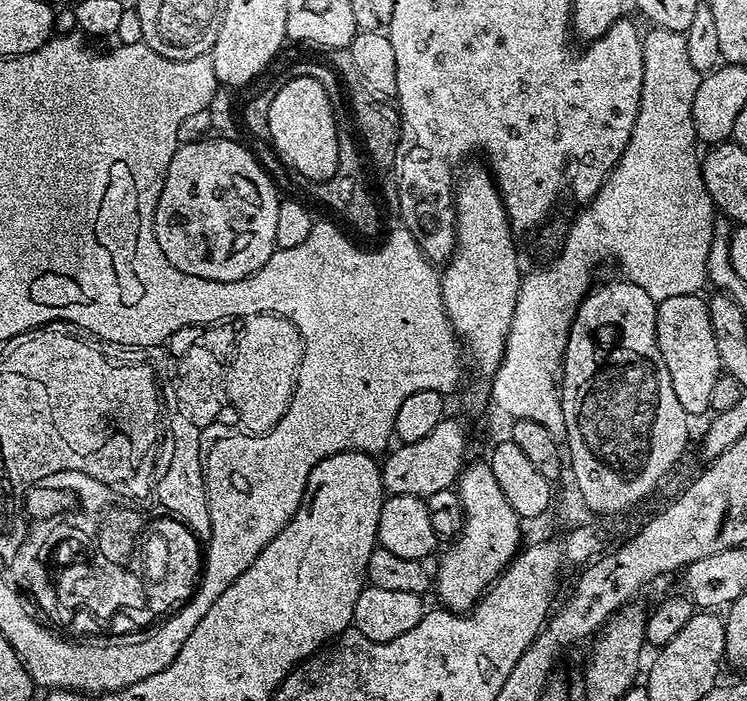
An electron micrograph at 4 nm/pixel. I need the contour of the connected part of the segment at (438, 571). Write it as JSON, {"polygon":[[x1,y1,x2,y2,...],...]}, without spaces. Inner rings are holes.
{"polygon":[[476,460,465,463,464,470,460,474,458,481,458,491,460,501,464,507,464,525,460,535,455,537,447,545,444,557,440,560,440,565,434,568,434,592,440,595,439,603,450,612,468,612,476,605,476,601,488,591,490,585,500,577,501,572,512,563,513,553,508,552,508,547,512,544,512,528,521,527,520,516,506,502,506,494,498,486,494,478,494,470,483,460]]}

